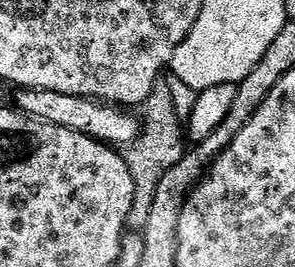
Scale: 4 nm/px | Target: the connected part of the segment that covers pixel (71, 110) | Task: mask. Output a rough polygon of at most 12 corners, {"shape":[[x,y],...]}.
{"shape":[[38,88],[16,107],[102,144],[128,146],[142,121],[124,107]]}

